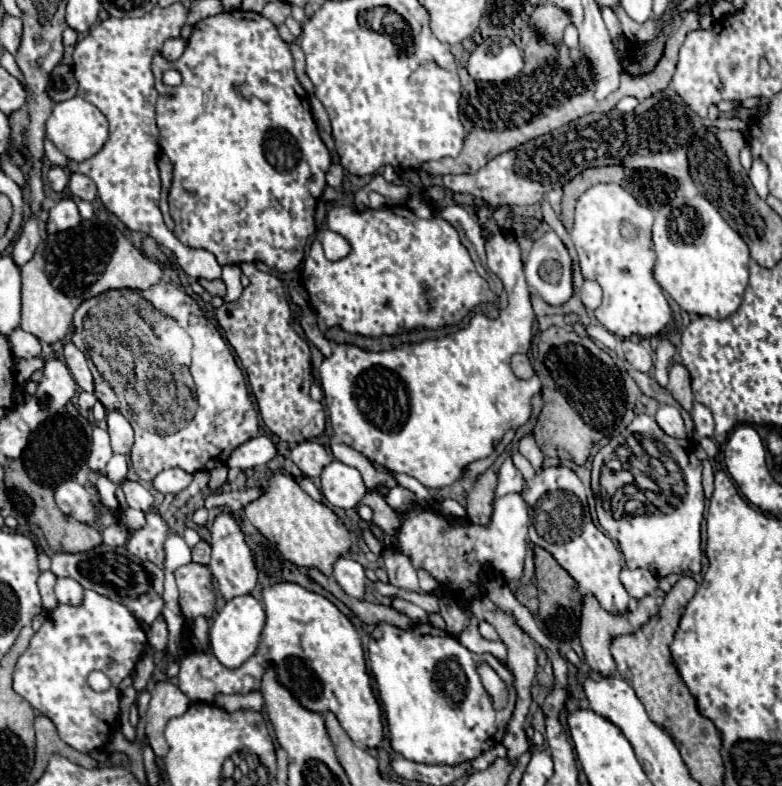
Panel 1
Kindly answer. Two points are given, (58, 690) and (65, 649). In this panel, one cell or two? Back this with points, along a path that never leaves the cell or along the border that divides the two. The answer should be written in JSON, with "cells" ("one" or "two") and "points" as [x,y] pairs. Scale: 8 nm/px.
{"cells":"one","points":[[59,663]]}

